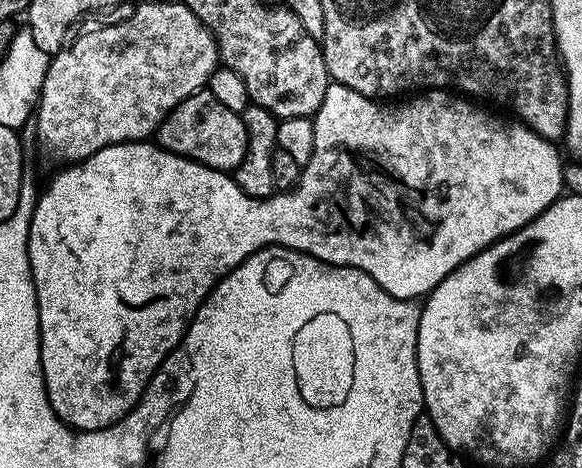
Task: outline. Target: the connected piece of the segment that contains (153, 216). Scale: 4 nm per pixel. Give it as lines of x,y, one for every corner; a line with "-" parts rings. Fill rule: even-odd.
329,82
326,89
326,97
322,101
322,105
316,111
314,116
314,153
310,153
310,161
303,164
300,168
300,180
291,191
282,191
274,193
268,199
255,199
246,193
242,193
242,189
238,189
235,178
231,174
223,171
215,171
212,167
207,167
201,163
196,163
192,159
187,159
181,155
175,155
169,151
164,151
155,142
152,141
137,141
134,143
119,143
118,145
110,145
106,149
98,149
98,153
94,153
90,157
73,162
65,171
60,171
48,183
48,188
39,192
36,208
32,214
30,221
30,237
28,238
28,256
30,257
30,269
32,270
32,280
34,281
34,289
36,290
36,300
38,301
38,317
40,318
40,360
42,361
42,373
44,374
44,384
46,385
46,393
48,394
48,404
54,409
54,413
61,419
62,422
68,424
69,427
78,431
97,431
98,429
106,429
116,424
119,419
129,415
144,398
144,390
147,389
148,383
154,378
156,372
160,370
162,361
167,355
175,349
182,337
186,333
186,329
192,324
192,318
196,316
196,311
204,304
204,298
214,290
217,283
221,279
225,279
231,271
238,265
242,265
242,261
246,261
254,253
265,249
294,249
306,253
310,257
314,257
323,263
333,263
339,267
353,267
359,271
364,271
370,277
374,277
374,281
378,281
378,285
382,285
382,289
386,289
386,293
390,293
399,299
411,299
413,301
423,300
439,285
443,279
452,272
455,267
459,267
461,263
475,257
479,251
484,251
491,247
497,239
502,239
506,235
513,235
516,231
520,231
529,223
534,221
534,217
538,217
548,208
555,199
561,198
562,192
565,190
563,169
565,164
560,161
560,155
556,152
557,144
550,139
544,139
538,133
534,133
534,129
530,129
525,123
520,122
515,117
507,117
503,119
500,115
495,115
492,111
487,111
487,106
481,105
479,102
473,101
471,98
465,97
463,94
457,93
452,89
428,89
423,93
413,94
411,97
405,98
403,101
373,101
369,96
358,93
354,89
350,89
341,83

